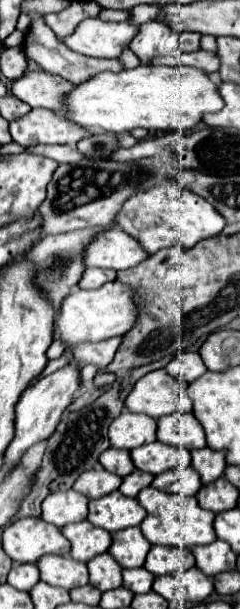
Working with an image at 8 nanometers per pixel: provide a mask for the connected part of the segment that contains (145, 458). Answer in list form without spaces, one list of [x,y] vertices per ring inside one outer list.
[[[159,441],[133,449],[131,459],[137,469],[147,471],[151,475],[159,475],[159,473],[175,469],[179,465],[183,465],[183,467],[191,465],[191,453],[187,449],[171,447],[171,445],[165,445]]]

